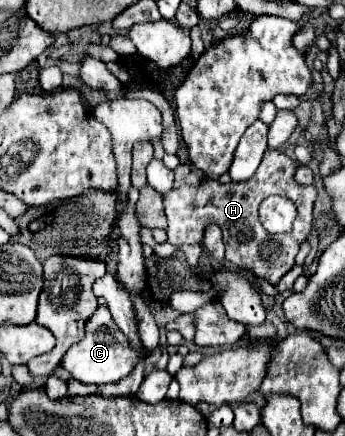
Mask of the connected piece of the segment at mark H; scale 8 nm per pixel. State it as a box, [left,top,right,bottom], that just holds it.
[164,151,316,283]

